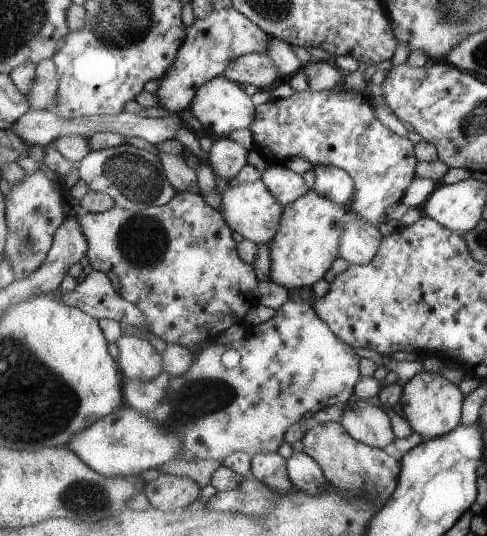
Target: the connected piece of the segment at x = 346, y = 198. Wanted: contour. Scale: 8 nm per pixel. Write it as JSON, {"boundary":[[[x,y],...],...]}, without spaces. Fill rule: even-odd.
{"boundary":[[[320,164],[315,167],[316,184],[314,187],[333,202],[351,207],[357,195],[357,185],[353,175],[335,165]]]}

